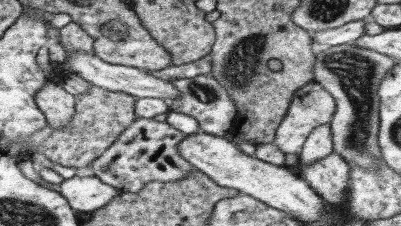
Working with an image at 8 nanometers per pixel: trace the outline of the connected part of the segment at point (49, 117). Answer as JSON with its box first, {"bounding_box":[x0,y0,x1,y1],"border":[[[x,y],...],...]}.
{"bounding_box":[34,83,75,129],"border":[[[47,83],[34,99],[52,129],[64,129],[72,121],[75,98],[61,84]]]}

